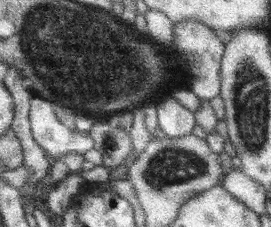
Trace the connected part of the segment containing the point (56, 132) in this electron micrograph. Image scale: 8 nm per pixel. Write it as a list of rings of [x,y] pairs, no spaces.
[[[36,96],[32,102],[32,127],[35,138],[39,146],[44,148],[46,154],[52,159],[57,160],[68,152],[83,154],[94,148],[94,140],[88,133],[75,132],[67,128],[54,113],[54,105],[50,100]]]

